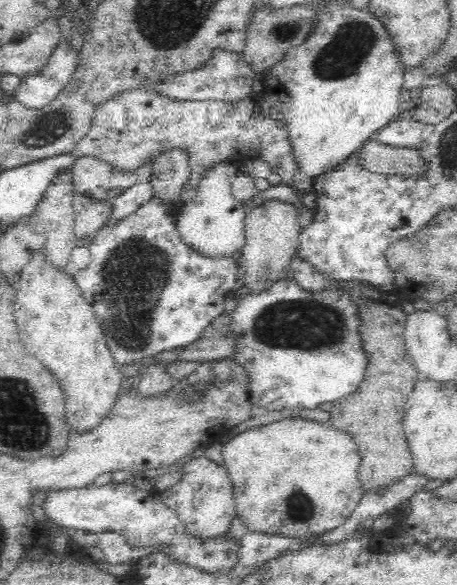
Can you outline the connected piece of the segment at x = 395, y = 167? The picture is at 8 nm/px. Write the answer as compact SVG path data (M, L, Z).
M372 138L355 155L358 168L372 174L424 173L424 162L420 160L418 149L390 147Z

